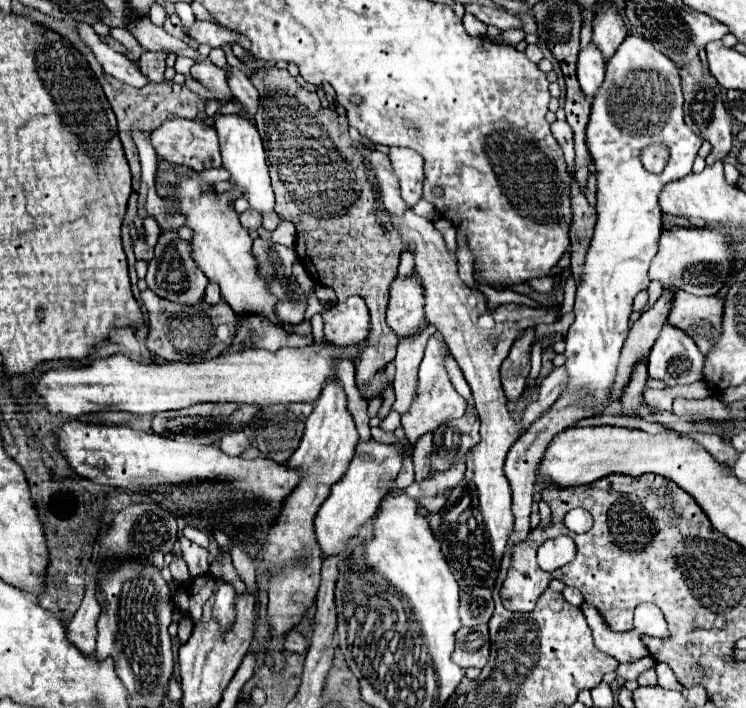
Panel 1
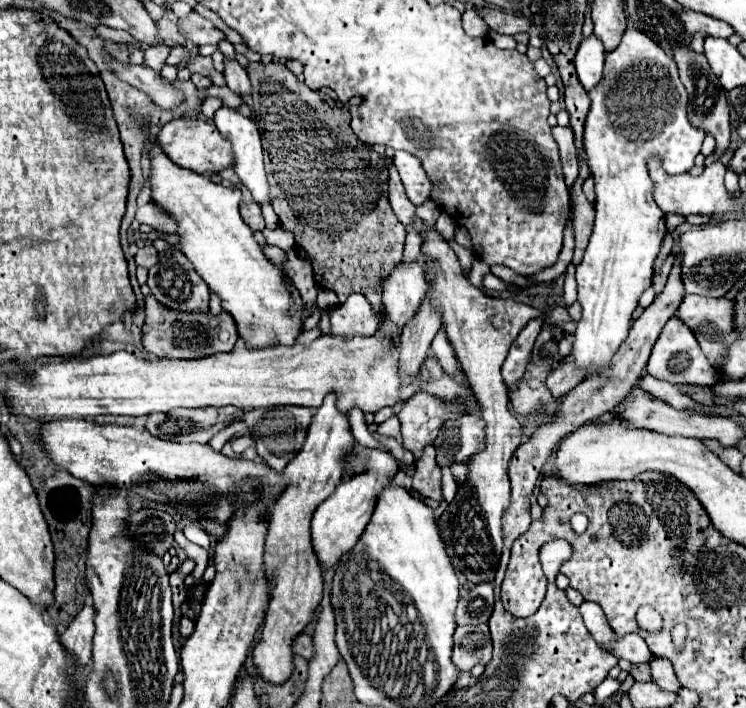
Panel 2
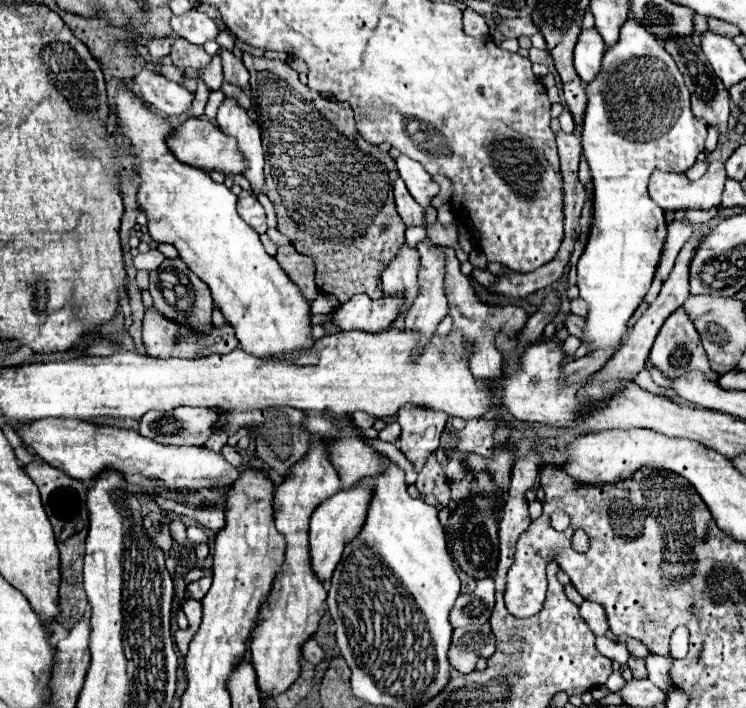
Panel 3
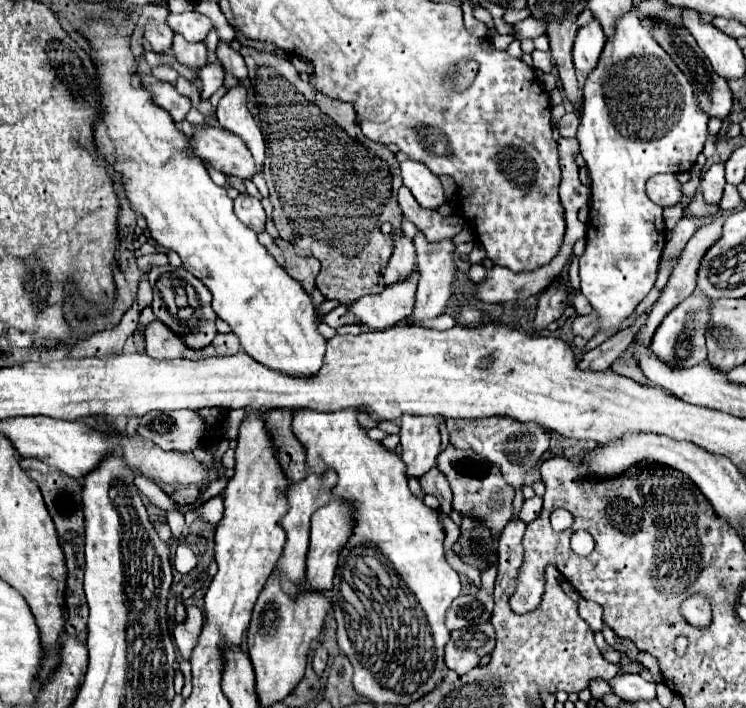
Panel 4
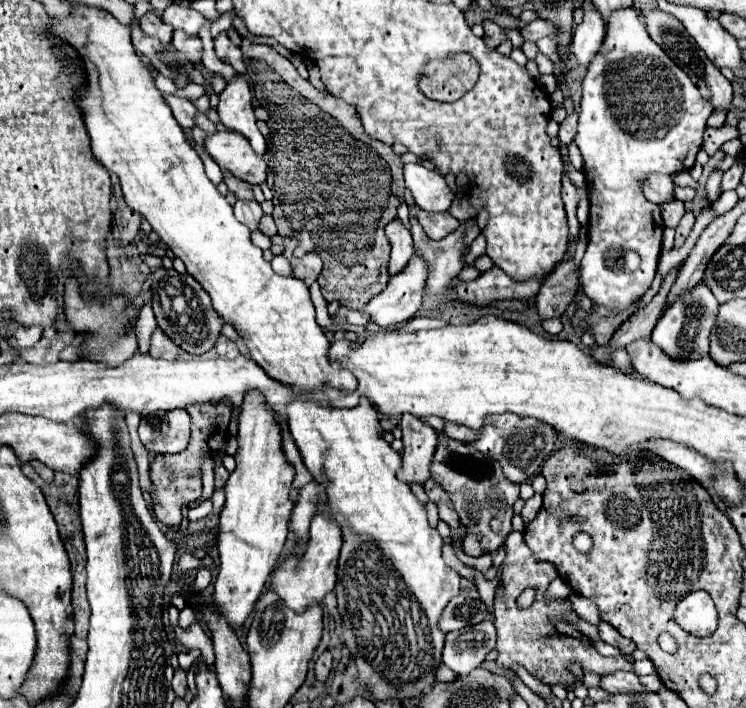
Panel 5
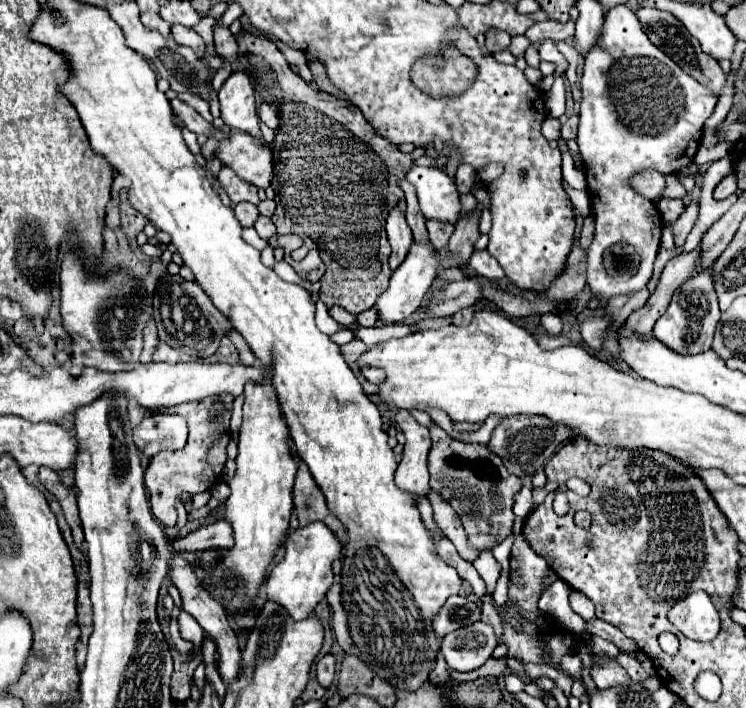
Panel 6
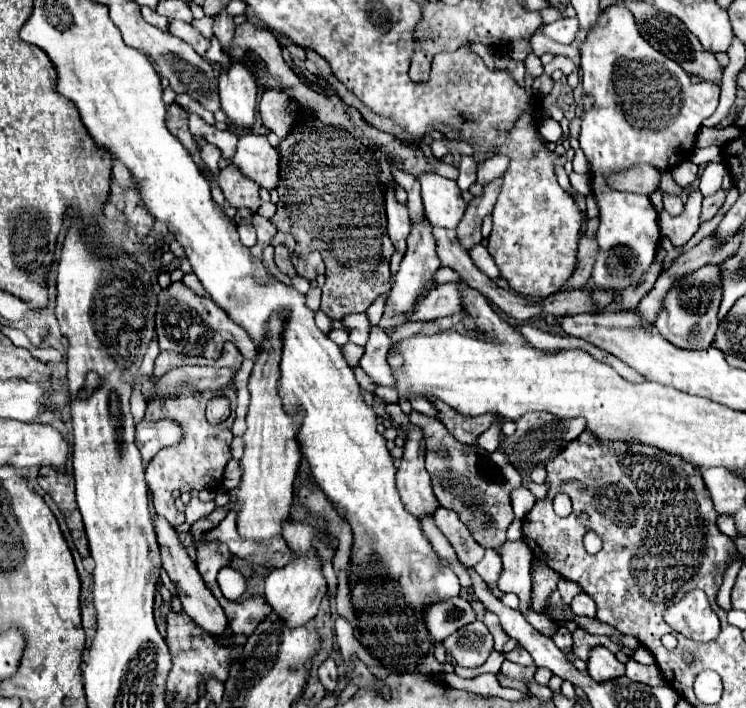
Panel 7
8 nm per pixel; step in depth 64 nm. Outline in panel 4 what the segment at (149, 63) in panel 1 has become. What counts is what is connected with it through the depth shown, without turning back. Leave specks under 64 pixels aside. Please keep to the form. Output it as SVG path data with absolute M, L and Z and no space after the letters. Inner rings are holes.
M148 22L146 30L144 30L144 36L146 40L150 42L152 50L156 54L162 54L166 52L170 46L172 46L172 36L174 32L170 28L166 28L166 24L156 24L156 22Z

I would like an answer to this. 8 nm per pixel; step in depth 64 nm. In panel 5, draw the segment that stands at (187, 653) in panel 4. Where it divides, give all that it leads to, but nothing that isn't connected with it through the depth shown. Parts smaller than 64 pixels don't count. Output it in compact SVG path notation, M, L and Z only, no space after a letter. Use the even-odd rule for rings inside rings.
M196 618L188 628L180 628L176 622L174 622L174 632L178 642L183 644L187 649L187 652L198 649L202 652L204 660L212 660L214 658L214 650L212 650L212 642L208 640L206 632L200 626L200 620Z

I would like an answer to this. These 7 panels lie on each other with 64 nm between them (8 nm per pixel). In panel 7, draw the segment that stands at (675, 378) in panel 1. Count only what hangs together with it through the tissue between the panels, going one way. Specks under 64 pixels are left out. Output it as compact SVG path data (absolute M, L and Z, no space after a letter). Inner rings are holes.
M708 264L672 286L664 300L664 310L658 314L654 326L670 344L678 348L706 350L708 346L712 346L718 328L718 304L720 304L720 266Z

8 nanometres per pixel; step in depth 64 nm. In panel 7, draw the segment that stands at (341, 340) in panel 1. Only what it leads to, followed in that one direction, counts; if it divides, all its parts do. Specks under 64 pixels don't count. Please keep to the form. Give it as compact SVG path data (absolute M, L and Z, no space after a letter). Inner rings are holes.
M424 220L422 224L412 226L412 232L408 236L408 250L404 254L404 260L394 278L392 288L386 294L386 310L392 310L394 314L402 316L412 312L424 290L428 290L434 284L434 274L438 268L440 268L440 258L436 256L436 242L432 240L432 226L428 224L428 220Z

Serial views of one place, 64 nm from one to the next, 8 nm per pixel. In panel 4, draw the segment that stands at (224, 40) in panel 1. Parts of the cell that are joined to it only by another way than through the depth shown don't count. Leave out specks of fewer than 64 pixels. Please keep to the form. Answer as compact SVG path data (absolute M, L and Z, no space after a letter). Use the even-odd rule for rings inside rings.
M182 12L168 16L168 26L174 30L174 34L184 36L188 42L204 42L210 30L214 28L210 18L200 12Z

